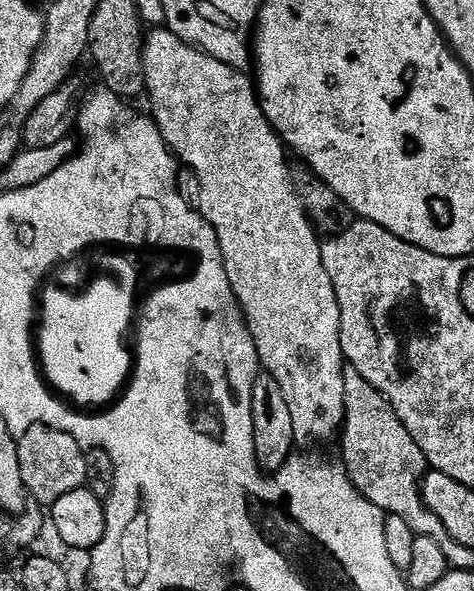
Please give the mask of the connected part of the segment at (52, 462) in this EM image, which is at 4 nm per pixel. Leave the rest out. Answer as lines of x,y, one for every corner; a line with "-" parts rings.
34,426
29,432
18,435
17,456
21,460
21,480
25,484
28,495
40,502
38,505
43,508
54,506
57,500
63,496
69,496
69,492
82,490
87,485
87,456
84,447
80,446
73,436
69,436
60,430
54,430
48,426

